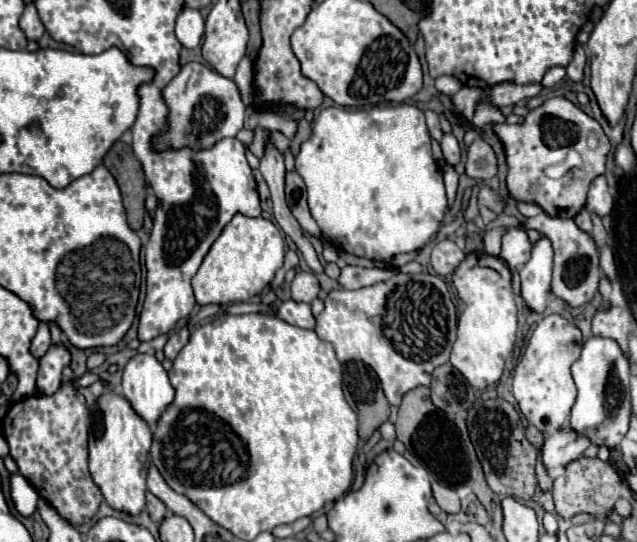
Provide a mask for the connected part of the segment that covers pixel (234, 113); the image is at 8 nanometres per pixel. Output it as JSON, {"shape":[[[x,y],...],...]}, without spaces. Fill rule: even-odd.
{"shape":[[[187,62],[165,86],[163,98],[169,106],[169,132],[155,138],[159,150],[165,146],[213,146],[213,142],[221,138],[237,136],[237,132],[243,128],[245,104],[235,80],[213,72],[205,64]]]}

